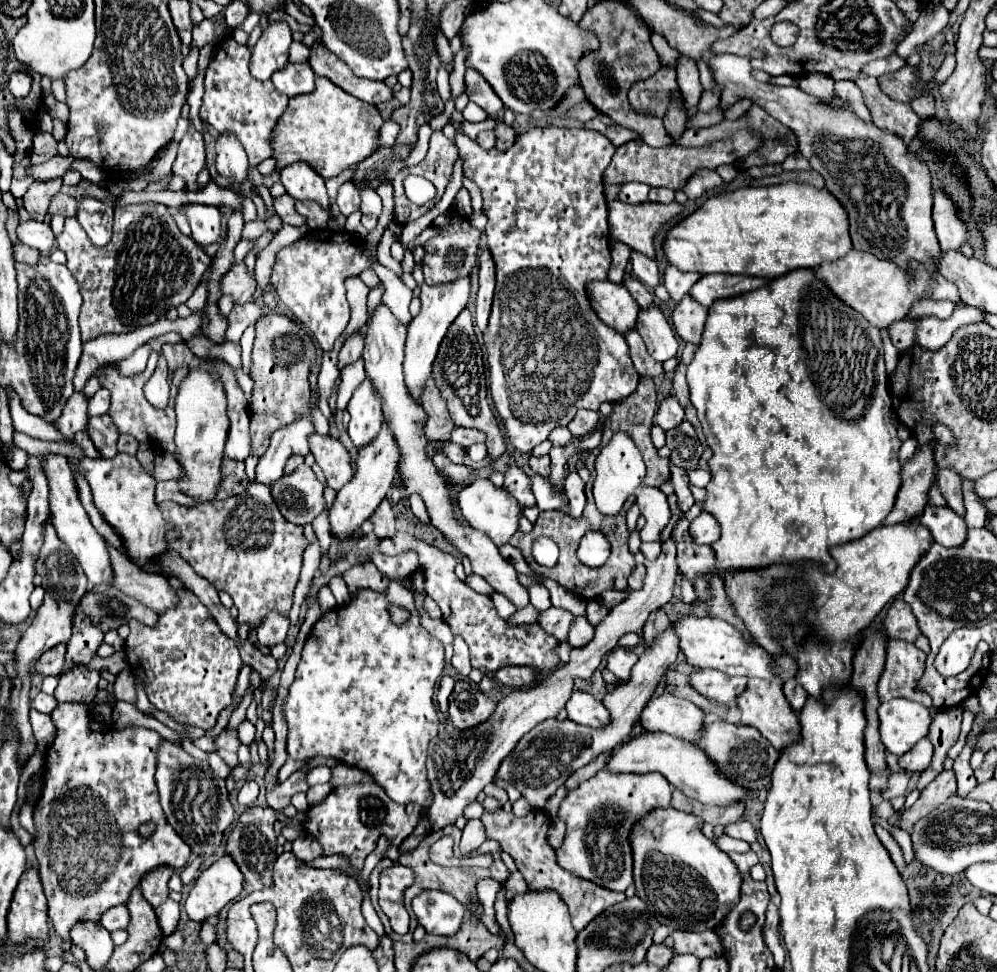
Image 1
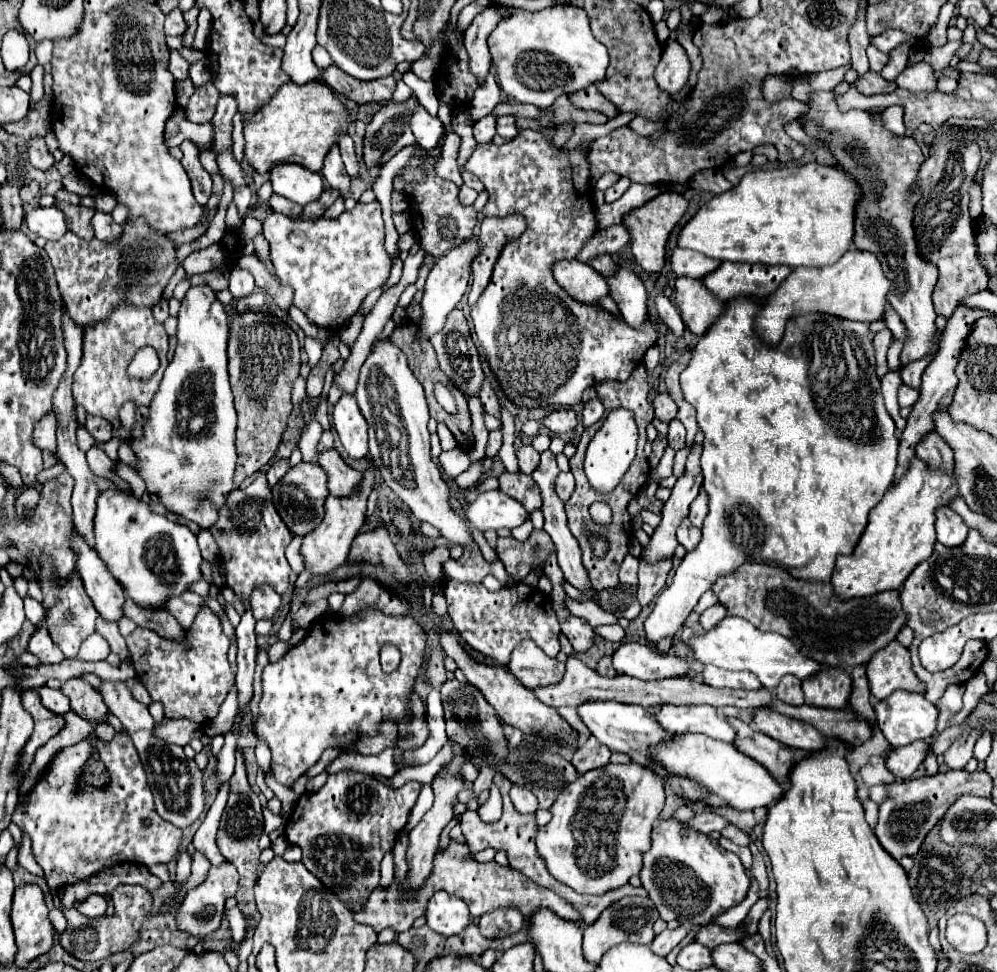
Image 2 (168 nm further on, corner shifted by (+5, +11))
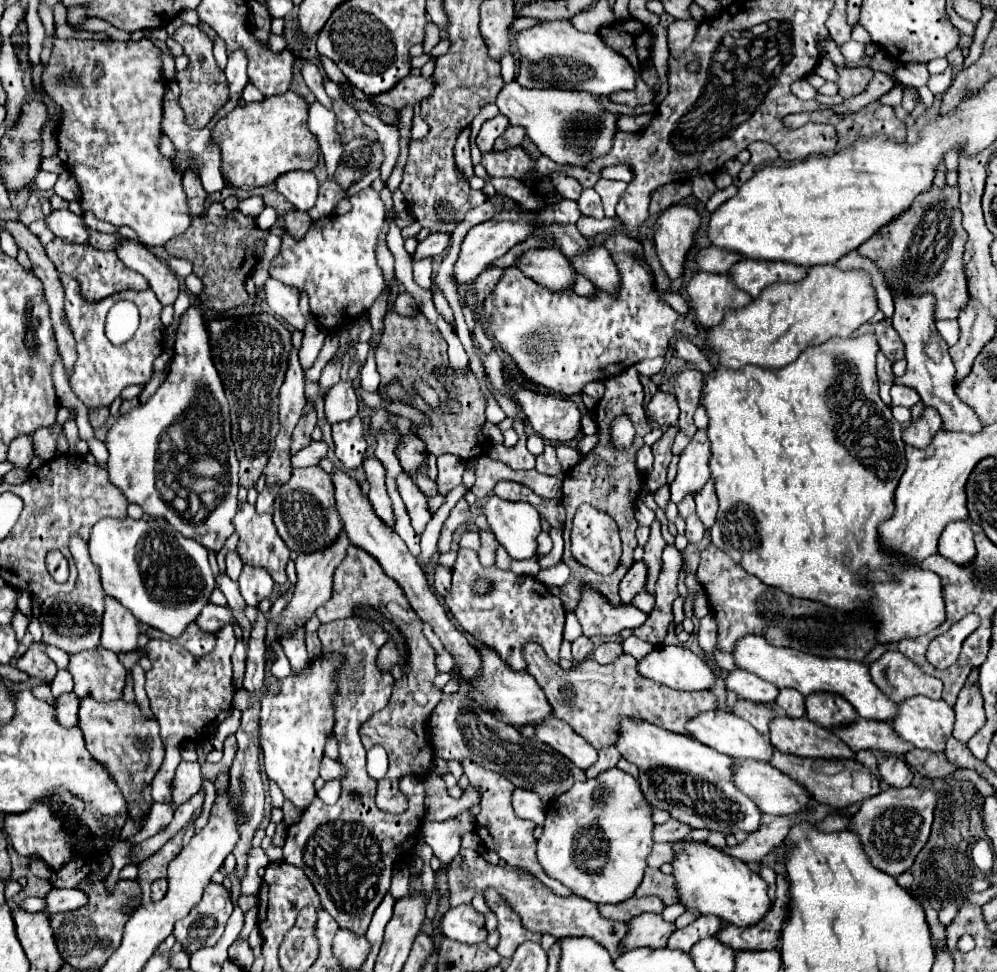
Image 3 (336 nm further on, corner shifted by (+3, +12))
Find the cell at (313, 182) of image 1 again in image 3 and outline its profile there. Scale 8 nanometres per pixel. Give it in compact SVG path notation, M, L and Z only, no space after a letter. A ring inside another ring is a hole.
M286 172L276 178L276 192L280 192L298 210L310 210L318 200L318 180L312 172Z

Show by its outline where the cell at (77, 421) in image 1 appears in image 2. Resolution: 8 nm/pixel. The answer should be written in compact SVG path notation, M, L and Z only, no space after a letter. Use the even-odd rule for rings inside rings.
M48 413L46 417L42 417L42 421L38 421L38 425L34 427L34 445L38 445L40 449L48 449L58 457L56 451L56 417L54 417L54 413Z

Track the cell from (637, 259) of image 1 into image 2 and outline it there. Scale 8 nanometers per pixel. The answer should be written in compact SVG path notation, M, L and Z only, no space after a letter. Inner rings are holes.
M658 293L658 297L654 299L654 307L656 307L658 317L662 319L662 323L670 329L670 333L672 333L676 339L684 337L682 317L680 317L680 313L676 311L676 307L670 303L670 299L664 297L664 293Z

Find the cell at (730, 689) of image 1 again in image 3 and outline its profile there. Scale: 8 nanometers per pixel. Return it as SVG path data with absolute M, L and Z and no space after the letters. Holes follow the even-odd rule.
M746 670L728 672L724 686L728 692L734 692L750 702L770 702L778 696L778 688L774 684L768 684L766 680L760 680L756 674L750 674Z

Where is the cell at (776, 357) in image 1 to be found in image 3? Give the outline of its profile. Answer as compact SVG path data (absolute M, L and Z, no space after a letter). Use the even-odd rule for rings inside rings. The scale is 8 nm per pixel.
M872 334L856 336L856 338L830 338L818 346L810 346L800 356L782 368L762 368L762 366L744 366L738 370L726 368L722 364L716 364L712 372L704 374L704 388L702 388L702 406L710 418L708 422L708 440L710 440L710 476L716 482L716 494L718 494L718 516L716 524L710 528L710 544L726 552L734 562L738 562L746 572L758 576L764 584L778 586L790 596L820 600L828 604L830 608L844 610L852 608L852 604L864 604L868 596L876 596L880 600L880 620L884 620L884 628L880 628L880 642L896 644L904 636L920 636L936 628L940 622L944 622L944 598L942 598L942 584L940 578L930 572L922 570L918 566L910 566L902 558L894 558L880 550L878 542L878 524L892 516L892 492L896 490L896 484L904 472L906 460L904 460L904 442L902 442L902 424L898 424L890 408L880 400L878 396L878 378L876 378L876 364L874 358L878 354L878 344ZM872 568L884 568L888 572L894 572L898 578L898 584L884 582L884 584L864 584L864 576Z

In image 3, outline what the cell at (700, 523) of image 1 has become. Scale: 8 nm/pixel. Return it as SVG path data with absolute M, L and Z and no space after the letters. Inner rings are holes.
M708 480L706 486L696 494L696 512L698 512L698 518L702 520L704 528L710 528L714 524L716 510L718 510L718 500L716 500L716 492L714 492L714 484L712 484L712 480Z

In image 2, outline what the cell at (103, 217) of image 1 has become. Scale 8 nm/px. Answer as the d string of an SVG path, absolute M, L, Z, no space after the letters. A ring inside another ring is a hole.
M96 213L94 219L92 219L92 225L94 225L94 231L96 231L96 237L100 241L106 241L106 243L112 243L116 241L118 237L122 237L122 227L114 227L114 221L108 213Z

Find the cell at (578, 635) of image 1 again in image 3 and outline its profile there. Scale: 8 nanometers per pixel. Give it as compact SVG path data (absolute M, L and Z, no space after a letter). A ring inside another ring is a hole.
M584 634L572 642L572 656L574 656L576 662L586 660L586 658L592 654L592 650L594 650L594 644L592 644L592 640L590 640L588 636L584 636Z

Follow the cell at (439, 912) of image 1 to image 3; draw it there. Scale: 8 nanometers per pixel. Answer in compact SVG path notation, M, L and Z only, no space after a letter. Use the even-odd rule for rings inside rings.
M460 904L456 908L450 908L440 918L440 930L450 940L458 940L458 942L466 942L466 944L478 944L486 938L484 914L476 912L472 904Z

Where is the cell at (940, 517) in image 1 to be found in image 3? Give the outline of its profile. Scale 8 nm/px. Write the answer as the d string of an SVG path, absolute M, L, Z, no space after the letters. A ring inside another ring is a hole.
M956 520L950 522L938 542L938 552L946 558L950 558L952 562L958 564L968 564L968 560L972 560L972 556L976 554L974 548L974 540L972 540L974 532L970 528L968 520Z

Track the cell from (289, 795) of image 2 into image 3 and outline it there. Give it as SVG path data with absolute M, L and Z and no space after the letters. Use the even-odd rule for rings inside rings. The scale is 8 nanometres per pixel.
M286 800L286 802L284 802L282 810L284 810L284 820L282 820L282 822L284 822L284 824L288 824L288 826L290 826L290 824L294 824L294 822L300 818L300 812L302 812L302 810L298 810L290 800Z

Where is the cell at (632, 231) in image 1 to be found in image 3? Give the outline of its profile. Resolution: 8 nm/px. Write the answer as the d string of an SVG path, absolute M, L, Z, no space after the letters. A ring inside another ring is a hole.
M686 204L666 208L654 224L654 248L668 278L678 278L684 268L684 256L694 242L700 218Z

